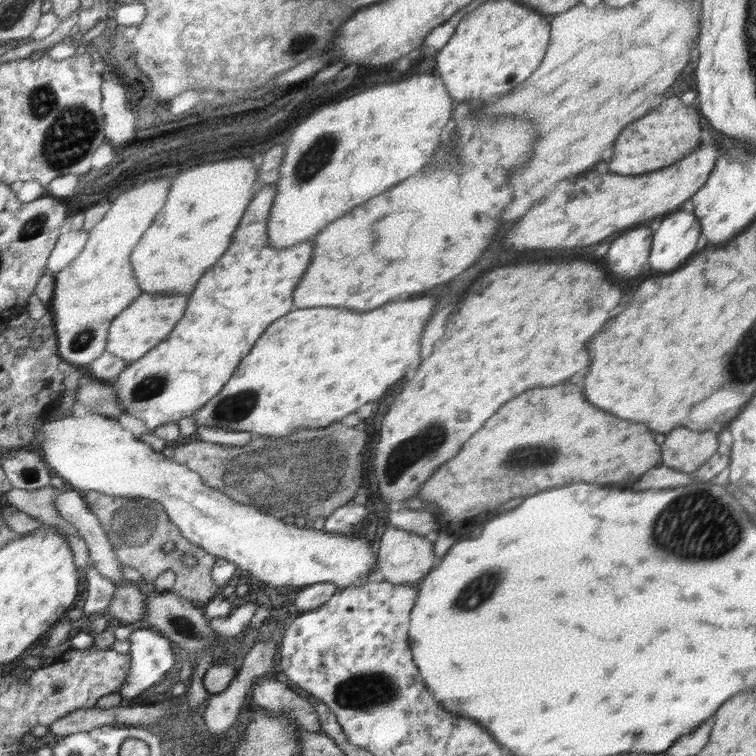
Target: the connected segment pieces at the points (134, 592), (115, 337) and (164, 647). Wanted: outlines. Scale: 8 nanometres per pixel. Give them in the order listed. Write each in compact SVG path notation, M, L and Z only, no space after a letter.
M126 582L115 587L114 596L111 597L106 611L126 625L131 625L145 618L145 602L143 600L145 600L145 594L134 584Z
M140 295L134 304L130 303L130 308L125 309L126 312L122 312L122 316L118 316L118 320L114 320L114 328L109 328L109 353L129 363L141 359L175 330L185 315L186 304L189 304L188 295Z
M142 627L129 642L132 666L119 693L125 702L162 682L175 663L171 640L154 628Z

